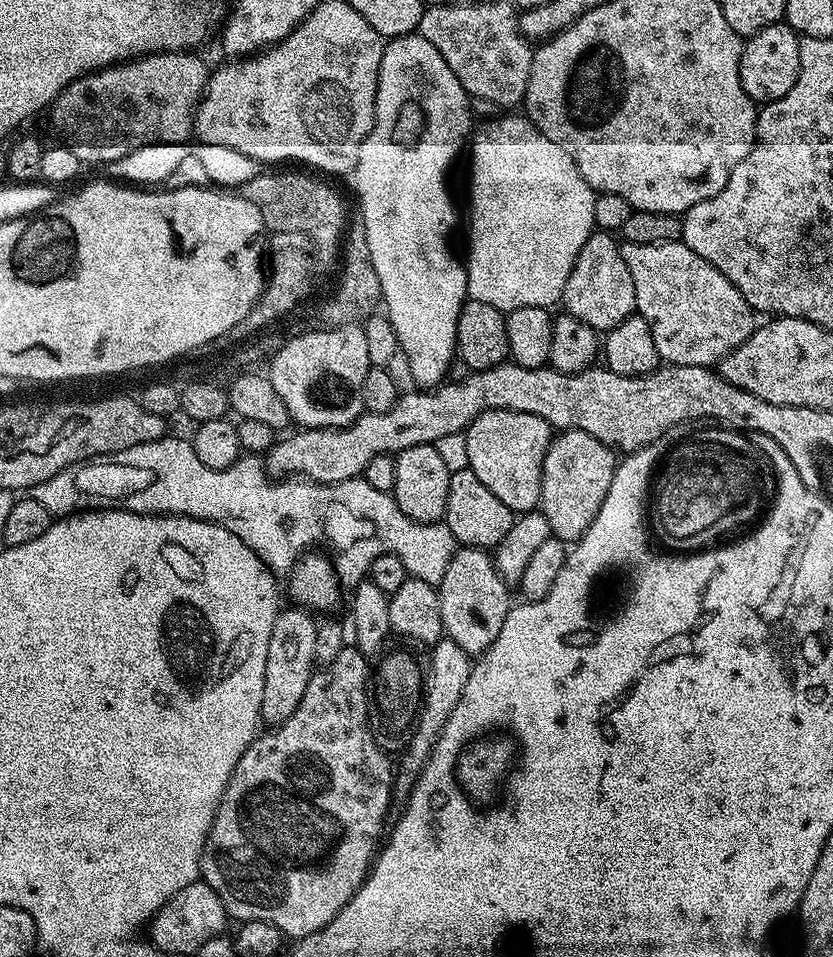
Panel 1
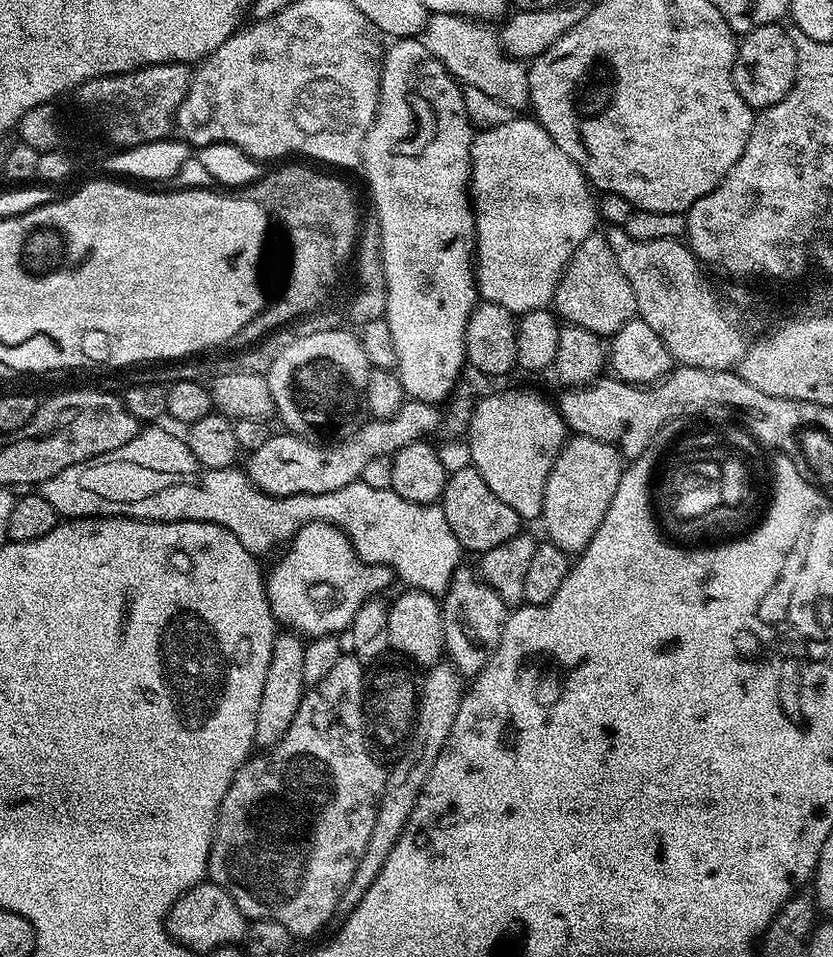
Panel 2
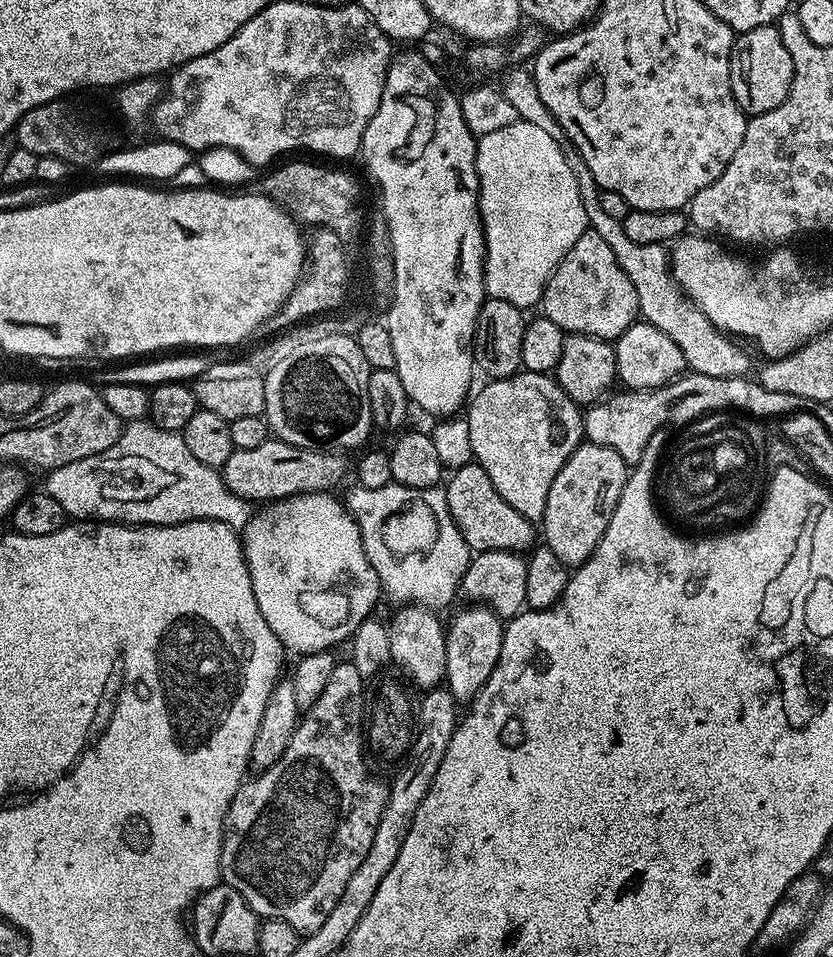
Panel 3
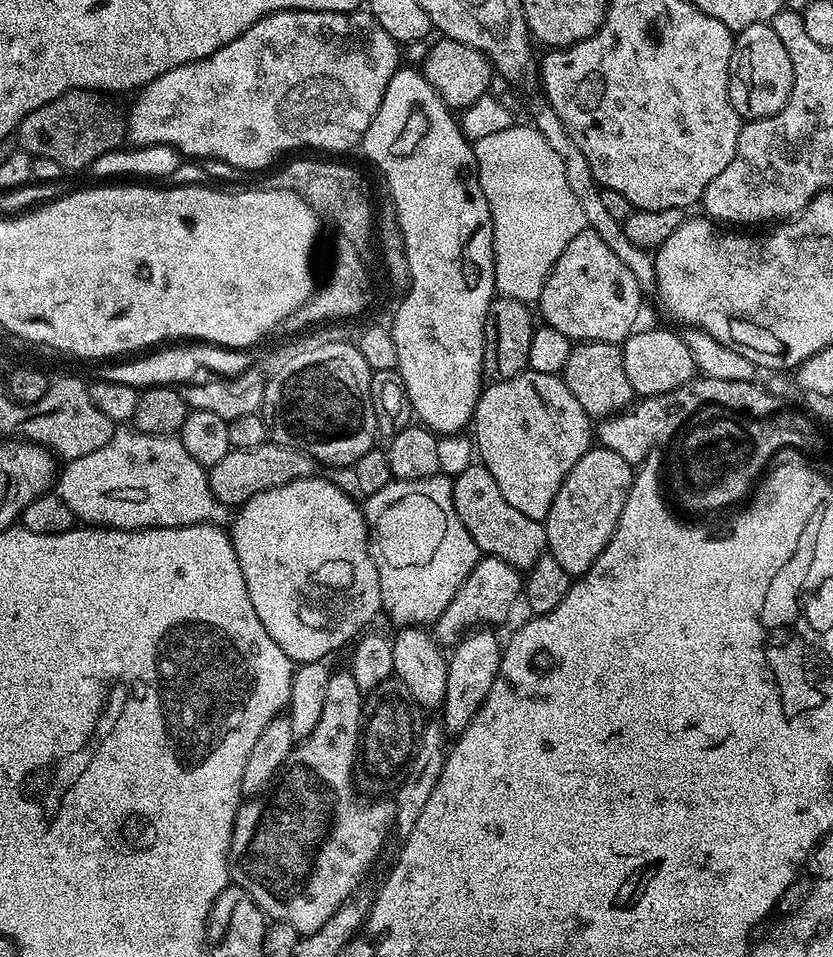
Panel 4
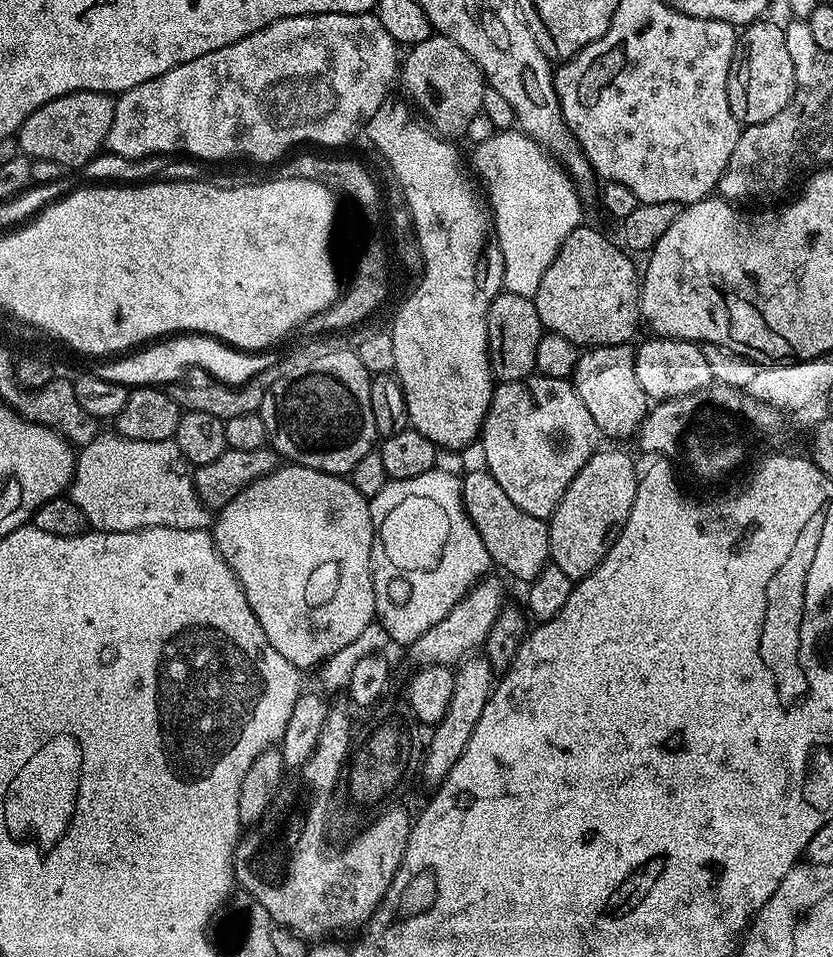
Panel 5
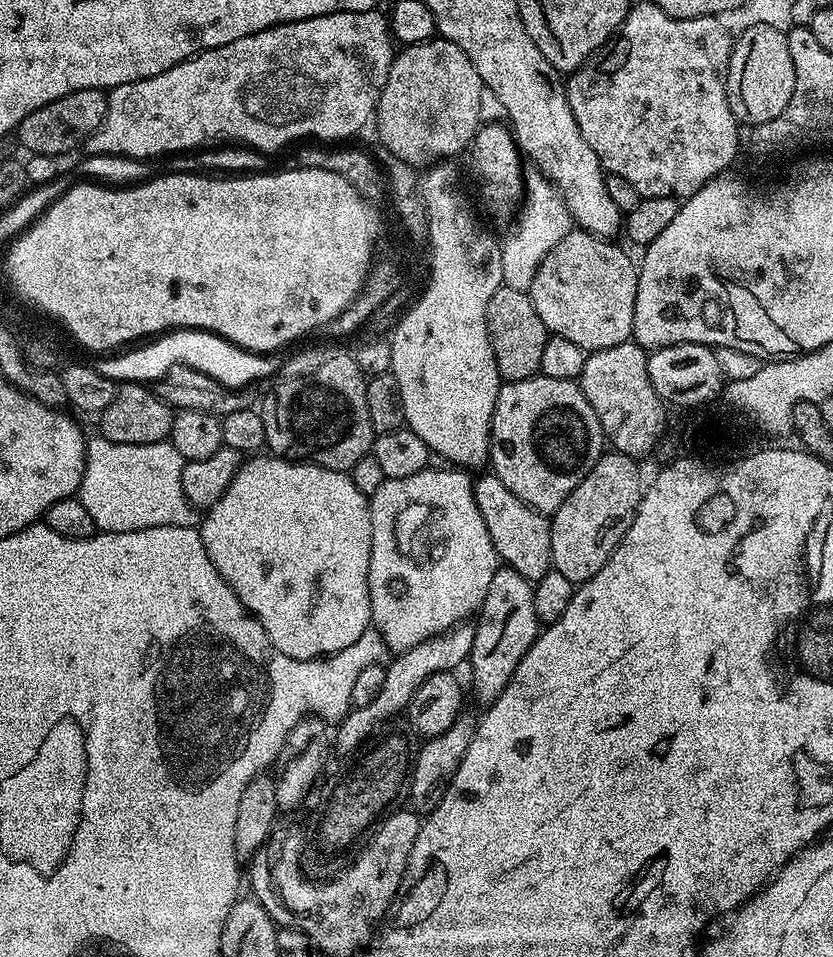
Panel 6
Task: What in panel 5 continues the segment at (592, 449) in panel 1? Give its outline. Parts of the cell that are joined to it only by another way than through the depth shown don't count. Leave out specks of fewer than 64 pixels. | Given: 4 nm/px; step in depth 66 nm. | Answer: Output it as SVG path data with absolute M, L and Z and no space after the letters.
M601 447L574 474L574 482L566 486L566 494L547 521L551 563L563 570L573 581L582 579L592 573L606 558L610 546L618 538L630 506L634 506L634 494L638 483L638 468L624 452L616 448Z

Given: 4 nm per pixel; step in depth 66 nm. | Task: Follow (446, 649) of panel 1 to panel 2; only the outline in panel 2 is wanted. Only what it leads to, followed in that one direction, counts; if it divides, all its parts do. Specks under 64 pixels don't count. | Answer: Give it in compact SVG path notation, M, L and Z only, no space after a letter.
M450 662L431 665L428 672L418 684L416 701L416 718L412 725L412 734L408 743L403 745L400 757L393 768L387 769L386 786L382 790L382 798L378 806L378 818L374 818L374 830L370 834L370 842L366 842L366 854L358 862L358 870L354 870L354 878L346 886L342 898L336 907L336 916L349 916L362 902L366 890L374 886L374 878L386 866L386 858L390 858L390 850L402 838L402 830L406 830L406 822L418 802L418 794L422 794L422 786L426 786L426 778L430 778L430 770L434 770L434 762L438 762L438 754L442 754L442 746L446 746L446 738L450 738L450 730L454 727L454 718L458 718L458 706L462 706L462 698L466 691L465 677Z

